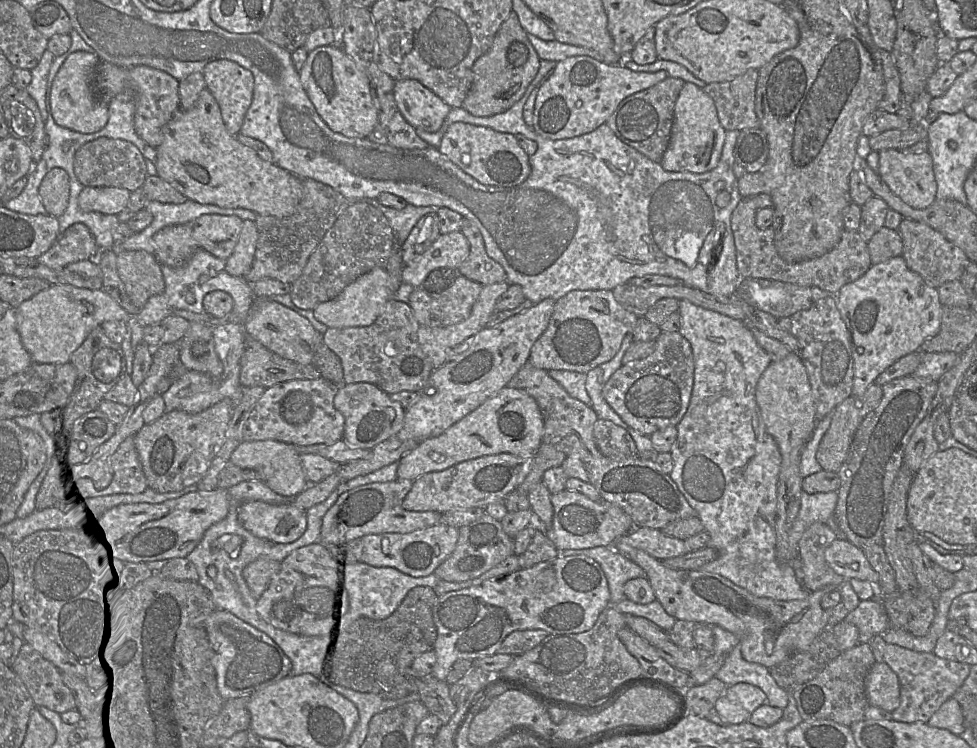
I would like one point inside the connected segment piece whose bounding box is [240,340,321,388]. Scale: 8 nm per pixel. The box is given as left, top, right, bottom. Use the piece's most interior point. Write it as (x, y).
(259, 366)

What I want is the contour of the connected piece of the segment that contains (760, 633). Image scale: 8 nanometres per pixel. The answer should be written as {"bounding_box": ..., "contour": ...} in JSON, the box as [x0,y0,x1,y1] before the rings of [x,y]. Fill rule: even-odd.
{"bounding_box":[615,541,836,668],"contour":[[[615,541],[617,551],[639,565],[654,590],[656,600],[676,620],[696,622],[701,625],[718,625],[735,634],[740,642],[743,658],[752,663],[771,668],[793,653],[803,651],[827,627],[821,599],[836,586],[826,586],[812,591],[803,600],[780,601],[757,597],[737,586],[727,578],[706,571],[679,570],[666,567],[662,561],[643,550]]]}

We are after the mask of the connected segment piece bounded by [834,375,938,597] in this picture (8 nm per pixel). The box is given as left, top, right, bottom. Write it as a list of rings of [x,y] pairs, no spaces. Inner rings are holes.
[[[914,375],[894,379],[882,386],[879,405],[859,425],[849,452],[837,472],[840,487],[834,515],[845,539],[863,552],[879,575],[877,590],[881,597],[897,591],[894,571],[883,546],[883,526],[889,494],[895,477],[903,465],[905,448],[917,426],[926,416],[937,392],[937,381]]]

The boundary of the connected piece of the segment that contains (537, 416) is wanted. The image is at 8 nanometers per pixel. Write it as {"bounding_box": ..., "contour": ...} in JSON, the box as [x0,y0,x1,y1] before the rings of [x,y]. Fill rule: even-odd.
{"bounding_box":[397,386,543,481],"contour":[[[505,386],[446,431],[406,453],[398,462],[397,479],[414,481],[423,474],[487,455],[508,453],[533,458],[543,434],[543,416],[535,399],[524,390]]]}

